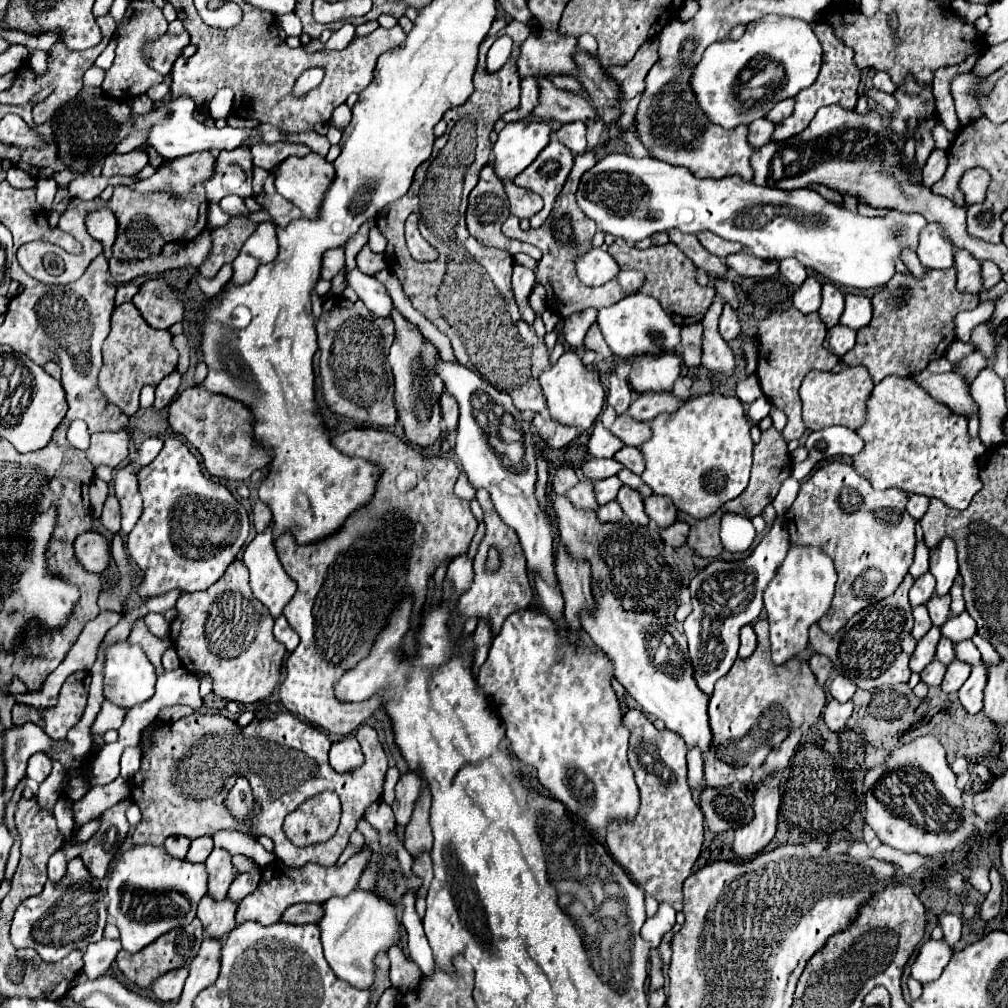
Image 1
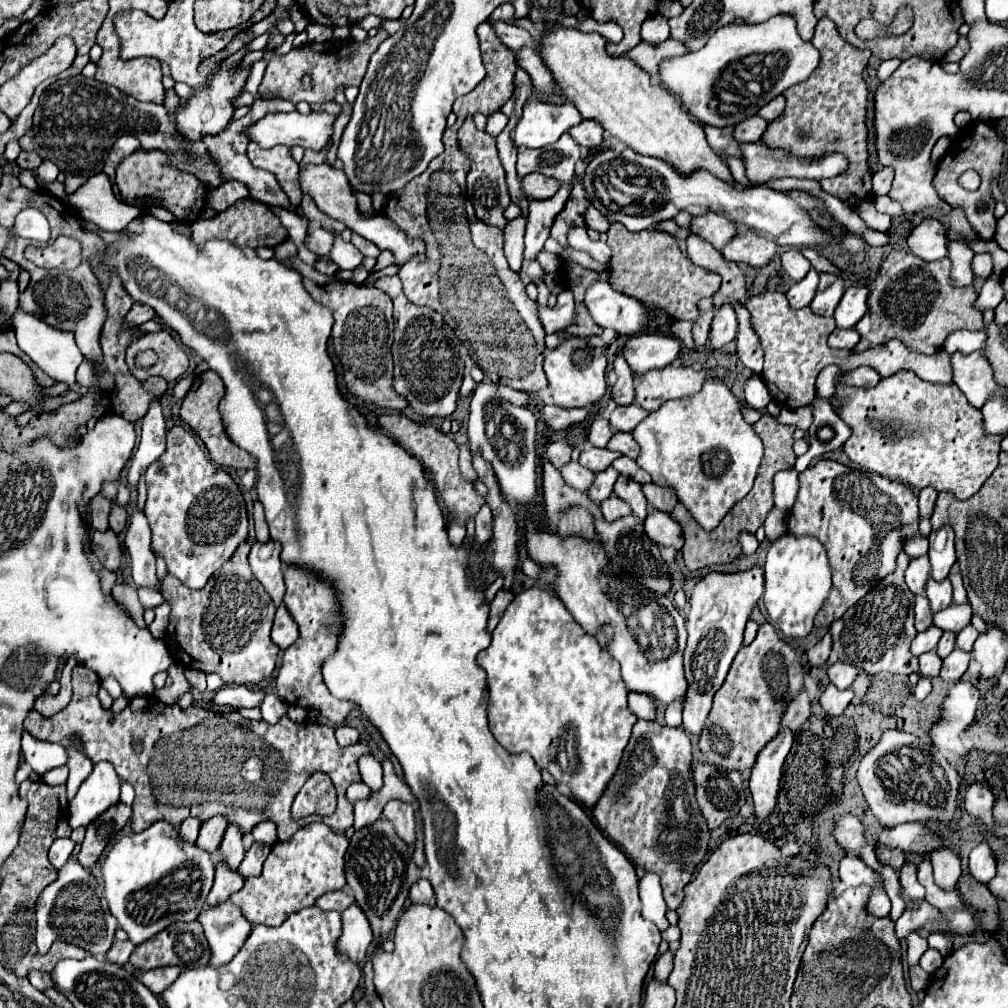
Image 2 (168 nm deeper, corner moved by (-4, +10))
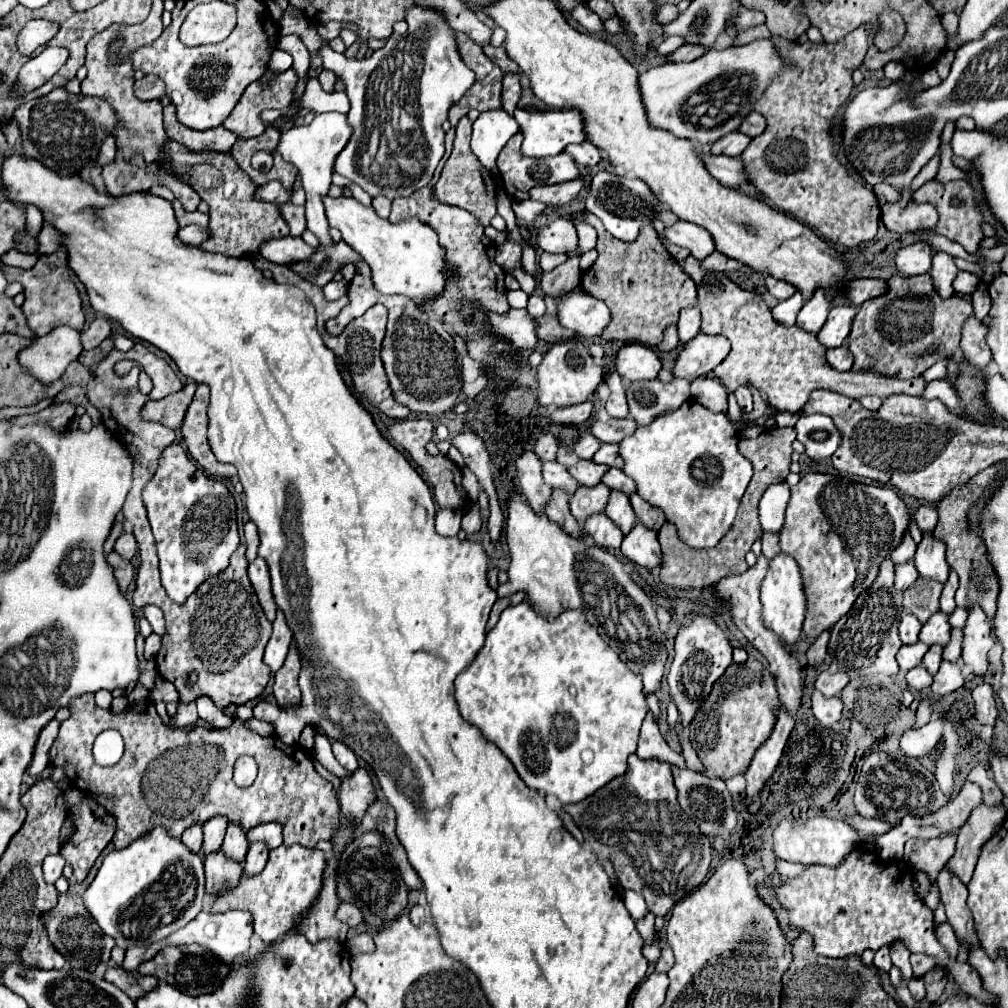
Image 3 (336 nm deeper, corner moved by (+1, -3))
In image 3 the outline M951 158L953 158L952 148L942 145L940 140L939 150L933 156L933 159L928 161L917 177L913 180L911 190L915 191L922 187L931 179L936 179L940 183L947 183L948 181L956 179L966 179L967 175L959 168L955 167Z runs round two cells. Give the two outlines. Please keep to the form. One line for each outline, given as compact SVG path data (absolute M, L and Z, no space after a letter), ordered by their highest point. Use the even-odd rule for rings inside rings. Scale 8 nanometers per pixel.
M942 139L940 140L939 149L942 149L942 155L940 156L940 167L939 171L936 173L936 181L940 183L947 183L948 181L956 179L966 179L967 175L959 168L955 167L951 158L953 158L952 148L942 145Z
M942 149L937 150L937 153L933 156L933 159L928 161L928 164L924 166L917 177L913 180L911 185L911 190L915 191L922 187L924 183L927 183L931 179L936 177L936 173L939 171L940 167L940 156L942 155Z

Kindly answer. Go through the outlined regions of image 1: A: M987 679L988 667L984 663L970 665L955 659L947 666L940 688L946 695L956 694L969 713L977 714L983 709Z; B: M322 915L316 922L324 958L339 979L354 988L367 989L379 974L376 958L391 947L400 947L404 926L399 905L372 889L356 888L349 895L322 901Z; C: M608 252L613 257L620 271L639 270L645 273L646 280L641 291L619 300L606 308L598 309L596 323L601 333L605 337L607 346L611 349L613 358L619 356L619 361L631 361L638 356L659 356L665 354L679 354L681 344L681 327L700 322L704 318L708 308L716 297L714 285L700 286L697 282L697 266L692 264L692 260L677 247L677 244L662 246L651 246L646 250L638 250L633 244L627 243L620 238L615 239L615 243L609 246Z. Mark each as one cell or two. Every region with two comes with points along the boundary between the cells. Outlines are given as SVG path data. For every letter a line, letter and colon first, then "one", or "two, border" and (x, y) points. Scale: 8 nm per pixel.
A: two, border (972, 665), (970, 674), (956, 693)
B: one
C: two, border (640, 292), (652, 295), (660, 303), (664, 311), (680, 327)

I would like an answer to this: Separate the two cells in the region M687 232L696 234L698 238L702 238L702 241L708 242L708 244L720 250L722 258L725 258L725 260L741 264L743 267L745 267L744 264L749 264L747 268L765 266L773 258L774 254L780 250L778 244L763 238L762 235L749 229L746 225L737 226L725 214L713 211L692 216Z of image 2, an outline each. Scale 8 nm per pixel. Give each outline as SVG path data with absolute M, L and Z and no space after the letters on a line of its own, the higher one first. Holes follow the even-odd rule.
M710 211L703 215L692 216L687 232L696 234L702 241L721 251L722 246L733 238L737 230L736 223L731 222L725 214Z
M740 225L733 238L722 246L721 255L725 260L741 264L743 267L744 264L749 264L747 268L760 268L768 264L779 250L778 244L763 238L746 225Z

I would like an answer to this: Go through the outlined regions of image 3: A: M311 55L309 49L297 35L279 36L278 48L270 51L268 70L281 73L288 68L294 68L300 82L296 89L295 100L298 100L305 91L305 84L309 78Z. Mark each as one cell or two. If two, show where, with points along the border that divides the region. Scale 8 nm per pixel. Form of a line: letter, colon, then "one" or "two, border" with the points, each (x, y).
A: two, border (276, 48), (283, 49), (289, 54), (292, 58), (291, 67)

